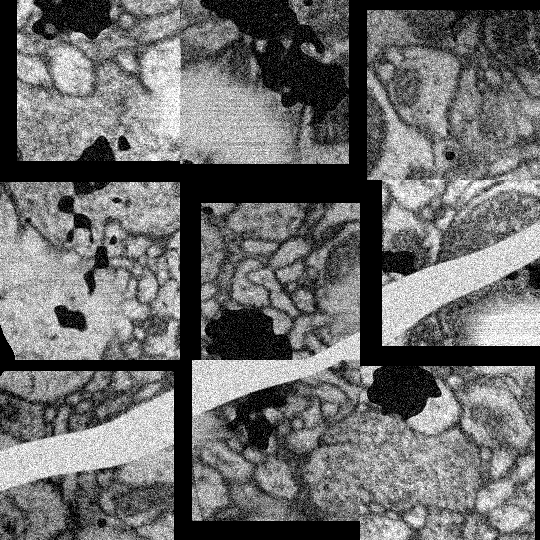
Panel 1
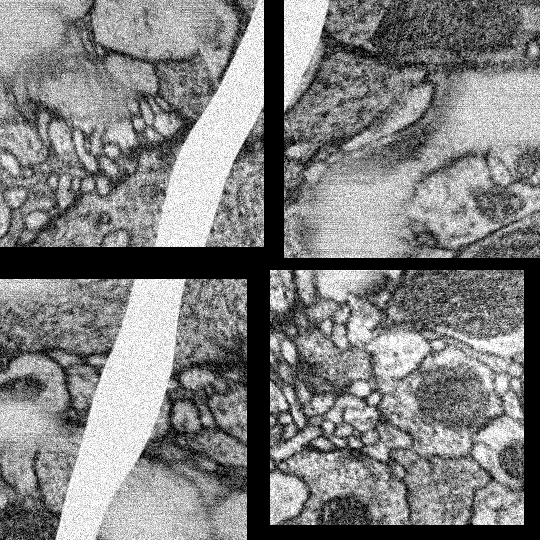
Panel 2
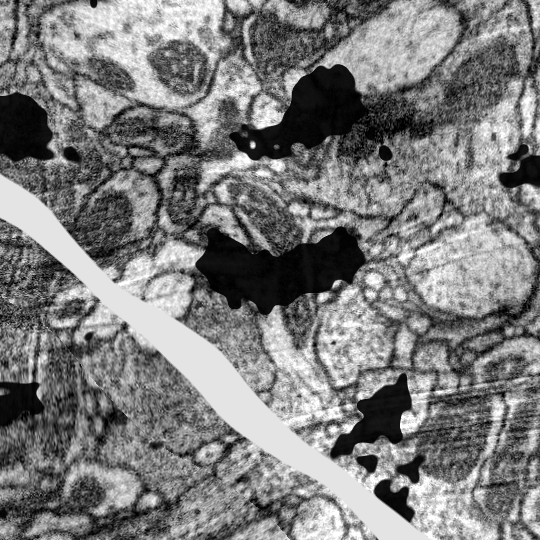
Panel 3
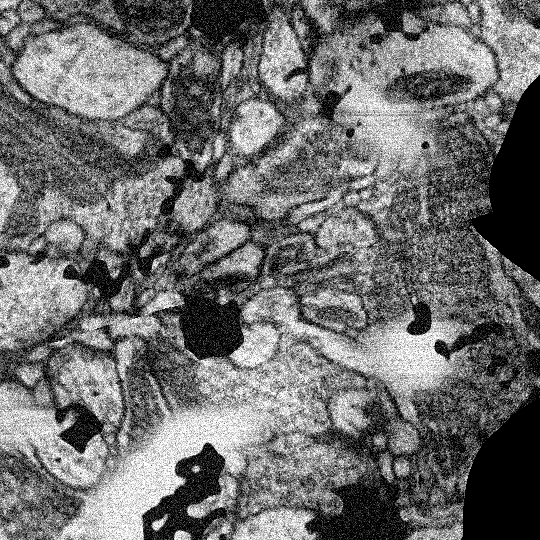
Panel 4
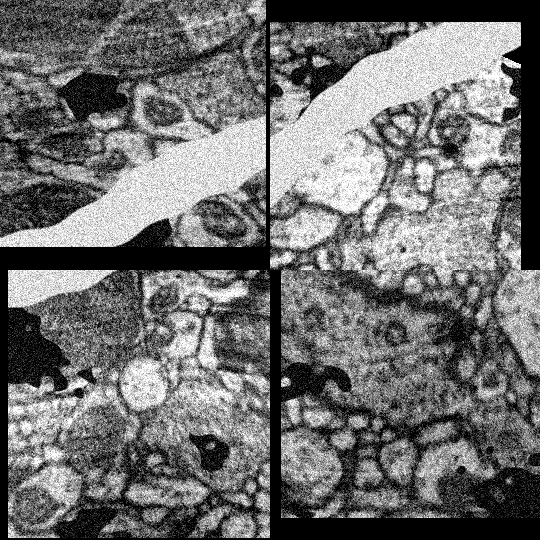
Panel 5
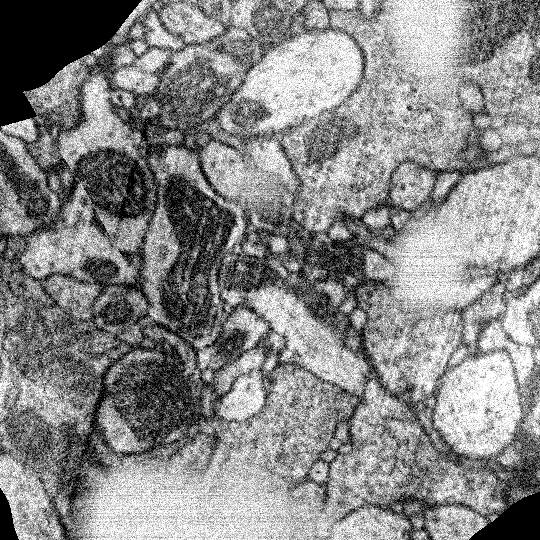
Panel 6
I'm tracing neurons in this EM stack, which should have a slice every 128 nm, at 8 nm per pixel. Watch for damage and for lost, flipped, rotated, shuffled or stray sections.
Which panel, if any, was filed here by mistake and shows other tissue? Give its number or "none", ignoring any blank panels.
none

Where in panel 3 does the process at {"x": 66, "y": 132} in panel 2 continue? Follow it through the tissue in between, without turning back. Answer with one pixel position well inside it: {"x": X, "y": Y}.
{"x": 425, "y": 207}

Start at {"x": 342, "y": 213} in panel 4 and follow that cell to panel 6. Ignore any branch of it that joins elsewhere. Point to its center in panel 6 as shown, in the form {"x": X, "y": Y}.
{"x": 151, "y": 400}

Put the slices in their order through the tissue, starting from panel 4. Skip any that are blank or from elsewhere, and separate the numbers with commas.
4, 3, 6, 1, 5, 2

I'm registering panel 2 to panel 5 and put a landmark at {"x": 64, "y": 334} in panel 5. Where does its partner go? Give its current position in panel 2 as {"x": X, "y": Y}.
{"x": 499, "y": 297}

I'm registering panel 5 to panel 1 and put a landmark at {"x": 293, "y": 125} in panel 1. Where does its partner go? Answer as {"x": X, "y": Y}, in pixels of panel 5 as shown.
{"x": 214, "y": 112}

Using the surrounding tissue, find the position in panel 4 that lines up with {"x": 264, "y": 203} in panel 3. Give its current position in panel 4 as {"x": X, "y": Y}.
{"x": 210, "y": 236}

